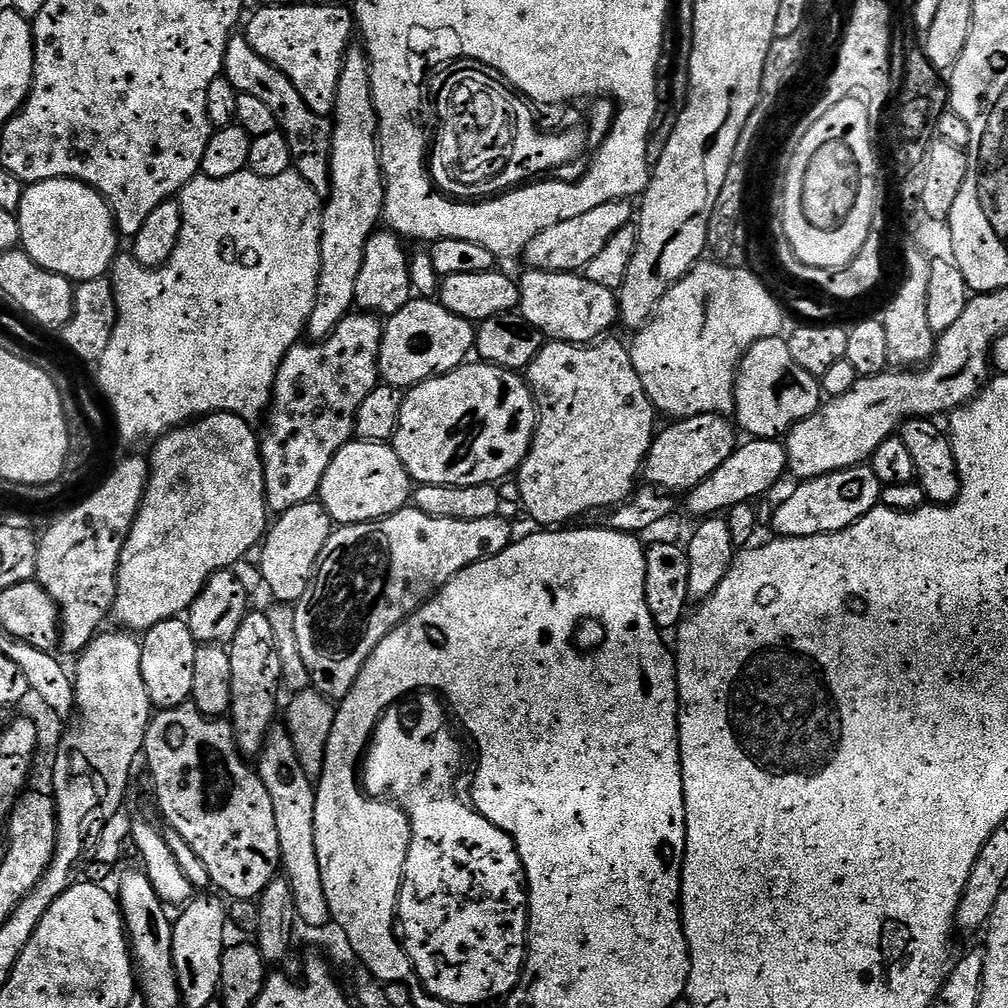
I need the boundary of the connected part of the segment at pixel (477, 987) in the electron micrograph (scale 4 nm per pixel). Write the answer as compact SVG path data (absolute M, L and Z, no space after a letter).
M420 690L409 694L403 700L397 700L376 724L376 733L372 735L372 742L368 746L362 760L362 786L370 796L387 798L404 809L408 820L412 823L412 841L408 847L408 857L404 867L404 881L400 883L400 903L398 905L398 928L402 933L404 951L412 960L412 970L416 979L431 996L437 1000L445 1000L449 1006L456 1004L488 1004L491 1000L506 998L516 988L520 981L520 974L524 971L524 957L528 950L528 882L524 874L524 867L516 844L498 826L494 826L484 815L476 811L471 803L451 796L446 789L451 786L456 776L456 767L460 764L464 752L460 749L460 740L452 729L453 721L448 721L449 713L446 704L435 691Z

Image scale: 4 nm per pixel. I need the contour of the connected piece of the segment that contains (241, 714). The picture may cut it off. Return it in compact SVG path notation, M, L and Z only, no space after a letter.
M249 611L242 626L238 626L238 634L230 641L228 653L232 674L230 723L236 735L236 746L245 757L256 758L263 752L264 742L274 727L276 699L282 693L282 658L267 611Z

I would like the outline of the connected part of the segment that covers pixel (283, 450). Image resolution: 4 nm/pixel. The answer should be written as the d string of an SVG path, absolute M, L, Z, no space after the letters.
M350 314L347 316L345 320L343 320L342 323L328 335L327 340L323 342L301 342L294 345L294 347L286 354L286 358L278 370L276 381L272 387L270 407L266 413L266 420L268 419L269 424L268 433L266 433L265 436L262 436L262 443L260 445L260 457L264 460L266 498L268 499L268 507L273 513L279 514L286 510L290 510L299 504L307 504L317 499L320 487L322 486L322 478L326 474L326 470L330 470L330 462L338 454L338 450L342 450L342 446L352 443L354 439L358 406L362 406L366 394L370 394L370 390L374 390L376 385L381 383L380 347L382 346L382 338L384 337L384 324L372 314L356 315L357 314Z

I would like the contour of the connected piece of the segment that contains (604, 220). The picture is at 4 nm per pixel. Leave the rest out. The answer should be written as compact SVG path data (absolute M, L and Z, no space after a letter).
M628 200L606 202L606 206L598 206L594 210L582 214L578 218L570 218L566 222L558 222L558 226L550 226L542 230L524 247L522 260L528 263L529 269L537 268L543 272L579 273L587 264L606 247L606 242L618 234L626 225L633 223L634 208Z

